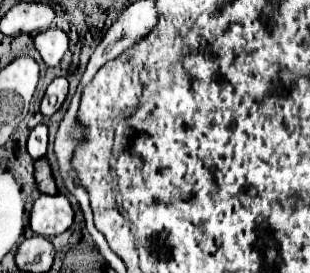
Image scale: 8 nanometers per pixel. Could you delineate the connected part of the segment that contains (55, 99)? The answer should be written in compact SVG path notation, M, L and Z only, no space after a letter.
M55 77L51 85L45 91L45 97L41 101L41 113L43 115L53 115L65 101L67 97L67 79L65 77Z

